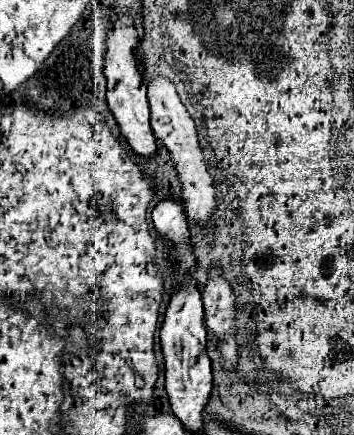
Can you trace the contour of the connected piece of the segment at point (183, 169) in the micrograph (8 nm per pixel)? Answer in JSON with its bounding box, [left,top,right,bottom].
[147,75,215,223]

